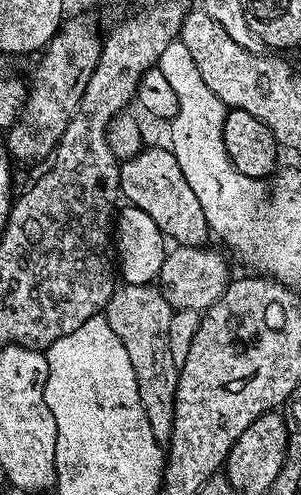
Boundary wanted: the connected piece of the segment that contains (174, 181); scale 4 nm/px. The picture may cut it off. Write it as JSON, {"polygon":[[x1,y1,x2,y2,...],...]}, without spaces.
{"polygon":[[148,146,139,155,125,160,119,168,119,190,122,198,130,206,141,209,157,221,157,229,163,231,172,244,181,247,202,247,208,242,209,228,205,209,201,209,201,201,189,189,189,181,185,181,185,173,181,173,181,165,177,165,175,152,163,147]]}

